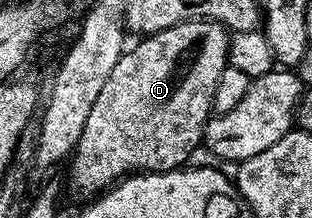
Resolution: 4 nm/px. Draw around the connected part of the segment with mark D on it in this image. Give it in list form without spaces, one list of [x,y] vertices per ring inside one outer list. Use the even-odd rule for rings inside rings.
[[[210,21],[181,23],[140,37],[136,42],[139,43],[132,50],[131,47],[124,49],[109,80],[105,80],[89,112],[89,120],[85,120],[81,140],[77,140],[70,155],[71,186],[79,194],[98,196],[136,172],[160,174],[166,170],[178,170],[203,141],[203,129],[213,114],[217,82],[222,70],[229,65],[227,49],[231,34],[227,26]]]

